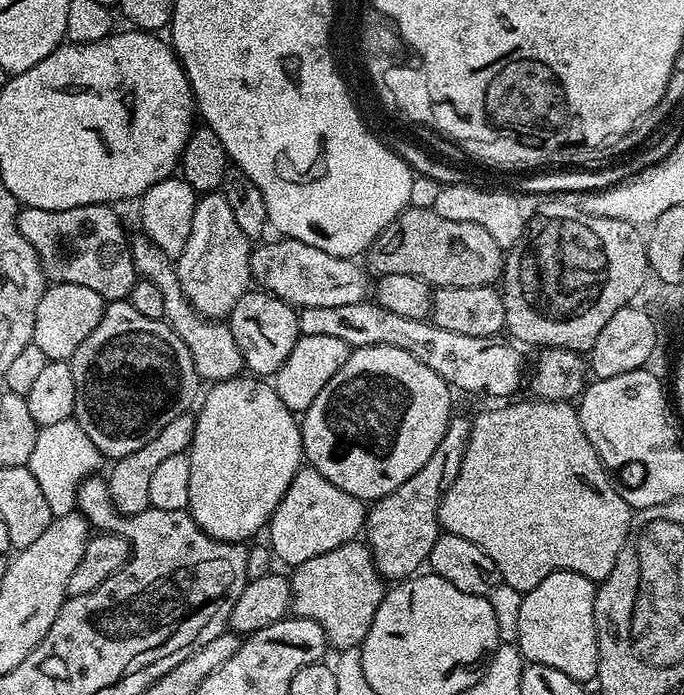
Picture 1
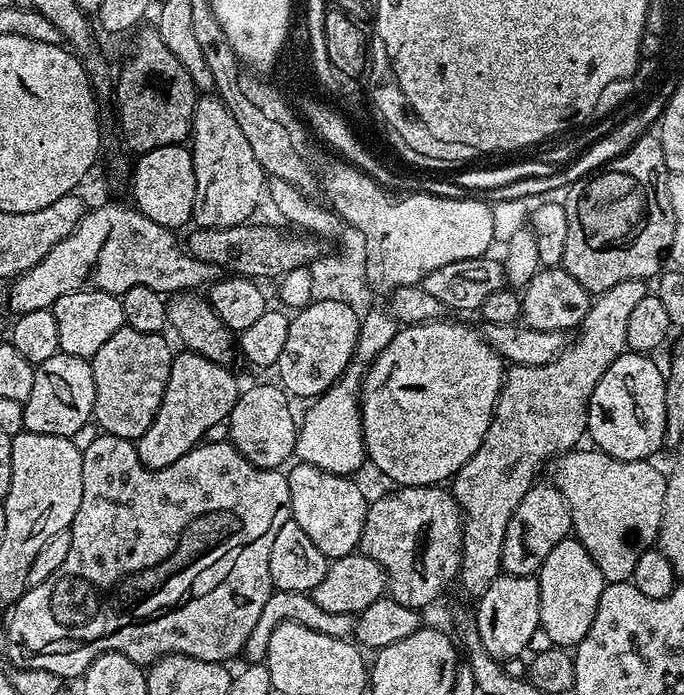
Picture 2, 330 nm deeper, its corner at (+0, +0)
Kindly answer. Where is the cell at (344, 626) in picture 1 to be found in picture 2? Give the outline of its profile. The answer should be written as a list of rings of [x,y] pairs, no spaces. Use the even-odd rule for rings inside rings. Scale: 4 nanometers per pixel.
[[[418,486],[417,488],[397,487],[395,490],[388,492],[379,500],[369,503],[368,513],[366,514],[366,522],[362,526],[362,538],[360,539],[359,551],[365,556],[369,556],[374,562],[378,562],[382,566],[382,570],[388,575],[387,595],[391,596],[394,602],[402,602],[402,606],[410,606],[417,610],[425,610],[436,599],[439,598],[440,592],[444,592],[448,588],[448,583],[455,581],[460,574],[460,563],[464,561],[462,552],[462,538],[464,537],[464,517],[460,511],[460,507],[456,505],[451,491],[444,486]]]

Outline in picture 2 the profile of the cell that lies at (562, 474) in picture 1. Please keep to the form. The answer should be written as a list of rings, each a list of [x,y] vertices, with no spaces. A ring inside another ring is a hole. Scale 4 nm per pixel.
[[[573,450],[555,457],[554,483],[564,495],[565,502],[568,503],[575,539],[580,540],[582,546],[586,546],[590,558],[594,558],[594,562],[602,570],[607,583],[623,584],[631,581],[634,566],[638,566],[638,558],[642,558],[642,554],[657,543],[662,510],[666,502],[668,478],[663,471],[660,473],[648,460],[619,460],[599,450],[580,451]]]

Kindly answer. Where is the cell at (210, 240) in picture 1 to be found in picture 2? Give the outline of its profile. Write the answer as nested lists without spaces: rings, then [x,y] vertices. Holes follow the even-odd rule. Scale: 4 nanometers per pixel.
[[[204,94],[196,101],[190,137],[196,197],[192,220],[198,228],[229,228],[249,223],[266,192],[264,167],[254,158],[242,126],[234,122],[234,114],[215,94]]]

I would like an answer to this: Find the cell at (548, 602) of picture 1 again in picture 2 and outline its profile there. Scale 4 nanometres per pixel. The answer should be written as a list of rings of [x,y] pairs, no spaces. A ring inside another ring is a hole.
[[[566,538],[546,554],[546,562],[542,562],[538,573],[540,582],[540,632],[548,635],[553,645],[572,650],[586,638],[586,630],[590,630],[594,622],[594,614],[598,614],[598,598],[602,598],[605,586],[604,575],[600,567],[590,558],[586,546],[575,538]]]

